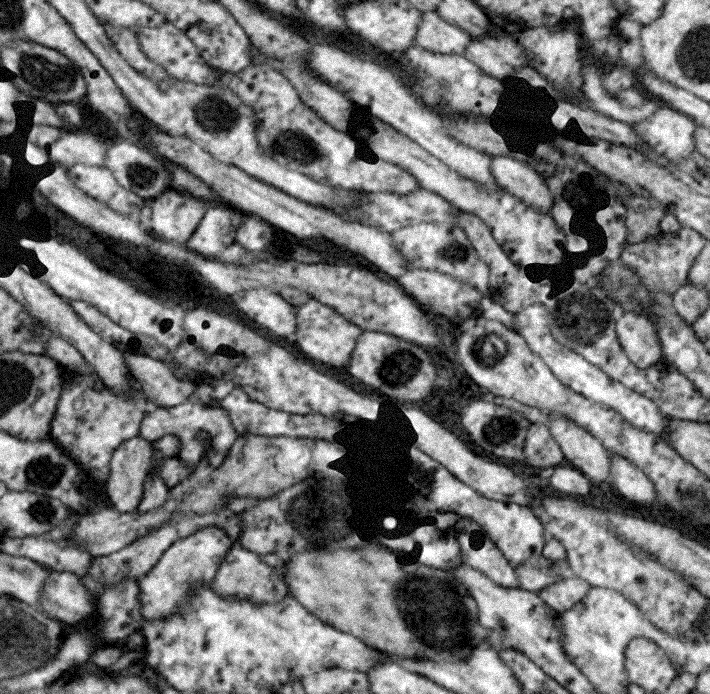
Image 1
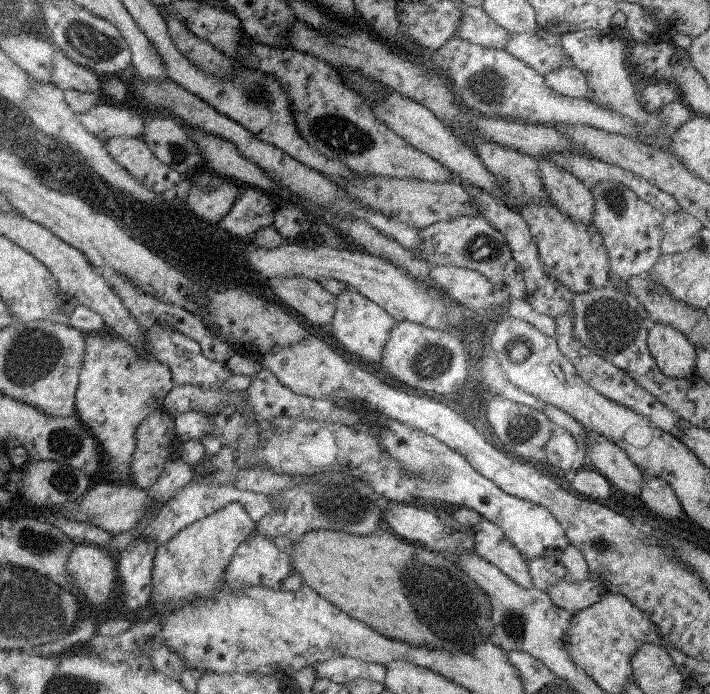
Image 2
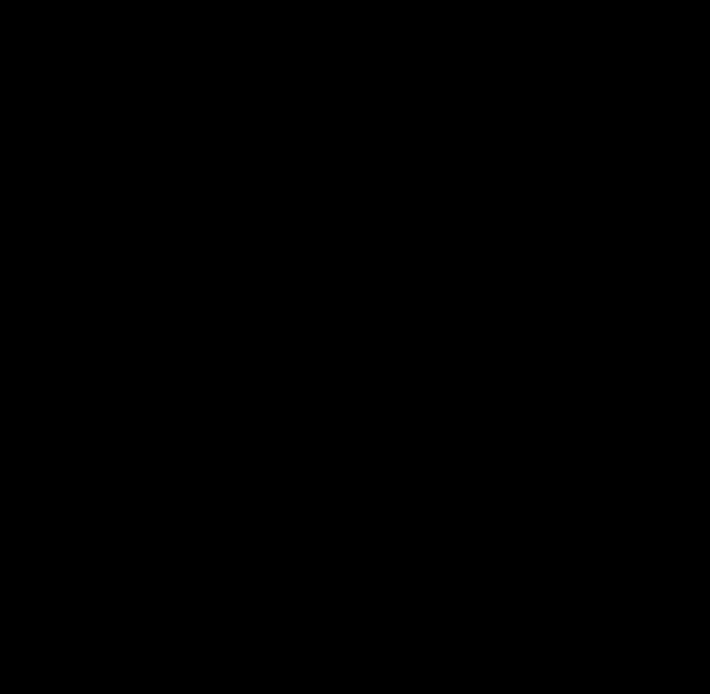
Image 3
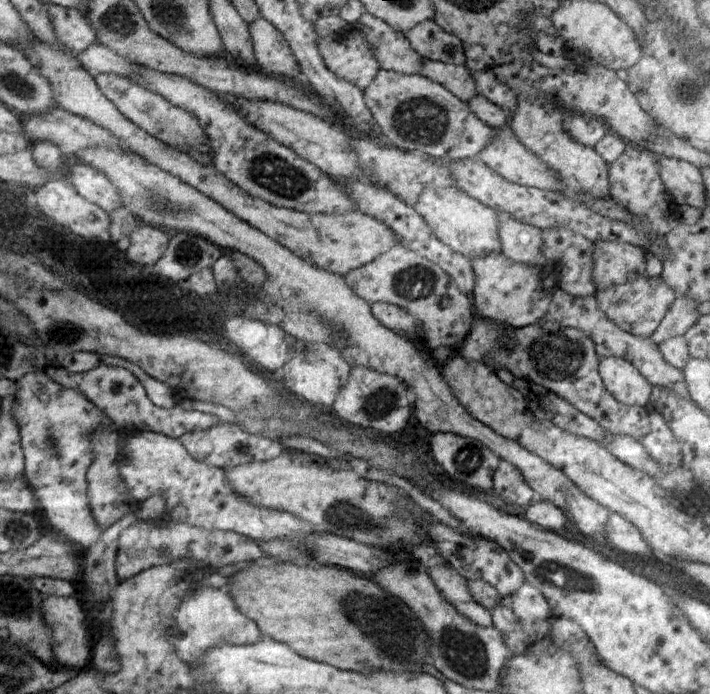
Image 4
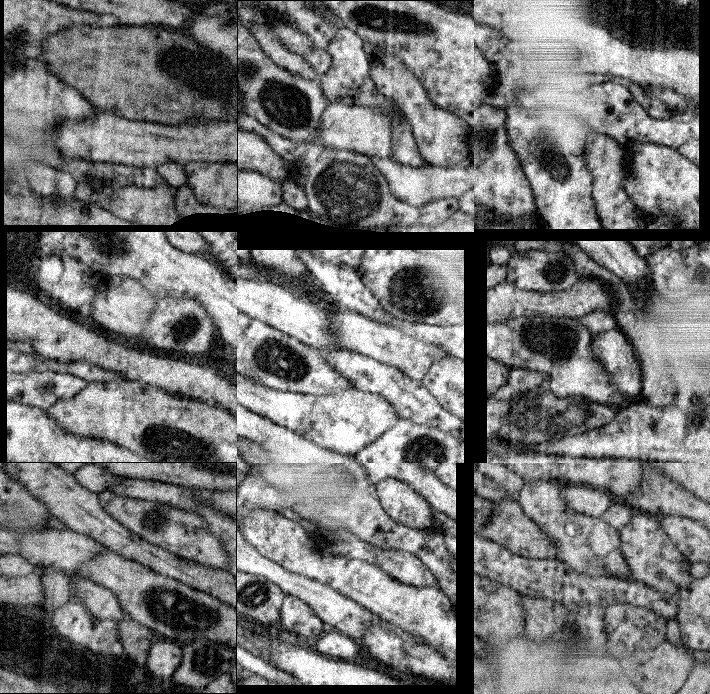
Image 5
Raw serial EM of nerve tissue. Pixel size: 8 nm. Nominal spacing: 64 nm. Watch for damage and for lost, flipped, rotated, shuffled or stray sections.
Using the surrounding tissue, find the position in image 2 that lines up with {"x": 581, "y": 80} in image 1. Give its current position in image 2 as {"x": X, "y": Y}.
{"x": 628, "y": 85}

